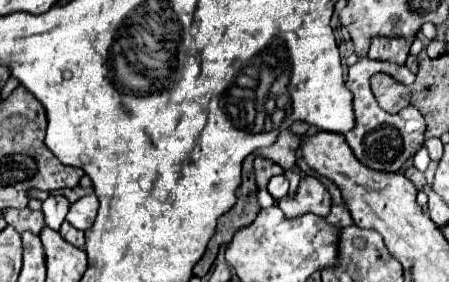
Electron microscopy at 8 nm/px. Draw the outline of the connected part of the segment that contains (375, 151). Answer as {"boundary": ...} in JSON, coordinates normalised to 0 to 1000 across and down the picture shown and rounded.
{"boundary":[[[820,202],[797,209],[797,223],[775,245],[775,287],[771,287],[771,309],[788,337],[793,443],[780,472],[766,472],[766,486],[771,486],[775,514],[784,521],[793,564],[802,578],[811,578],[815,592],[837,599],[837,606],[891,606],[900,592],[900,578],[940,521],[949,429],[935,408],[935,394],[922,387],[918,372],[900,379],[882,408],[855,401],[842,379],[842,365],[837,365],[837,351],[824,323],[824,273],[833,259],[864,259],[878,280],[891,280],[891,294],[900,294],[900,301],[913,301],[913,294],[927,287],[927,266],[913,259],[904,245],[904,230],[878,230],[878,223],[864,223],[864,216],[829,216]]]}

